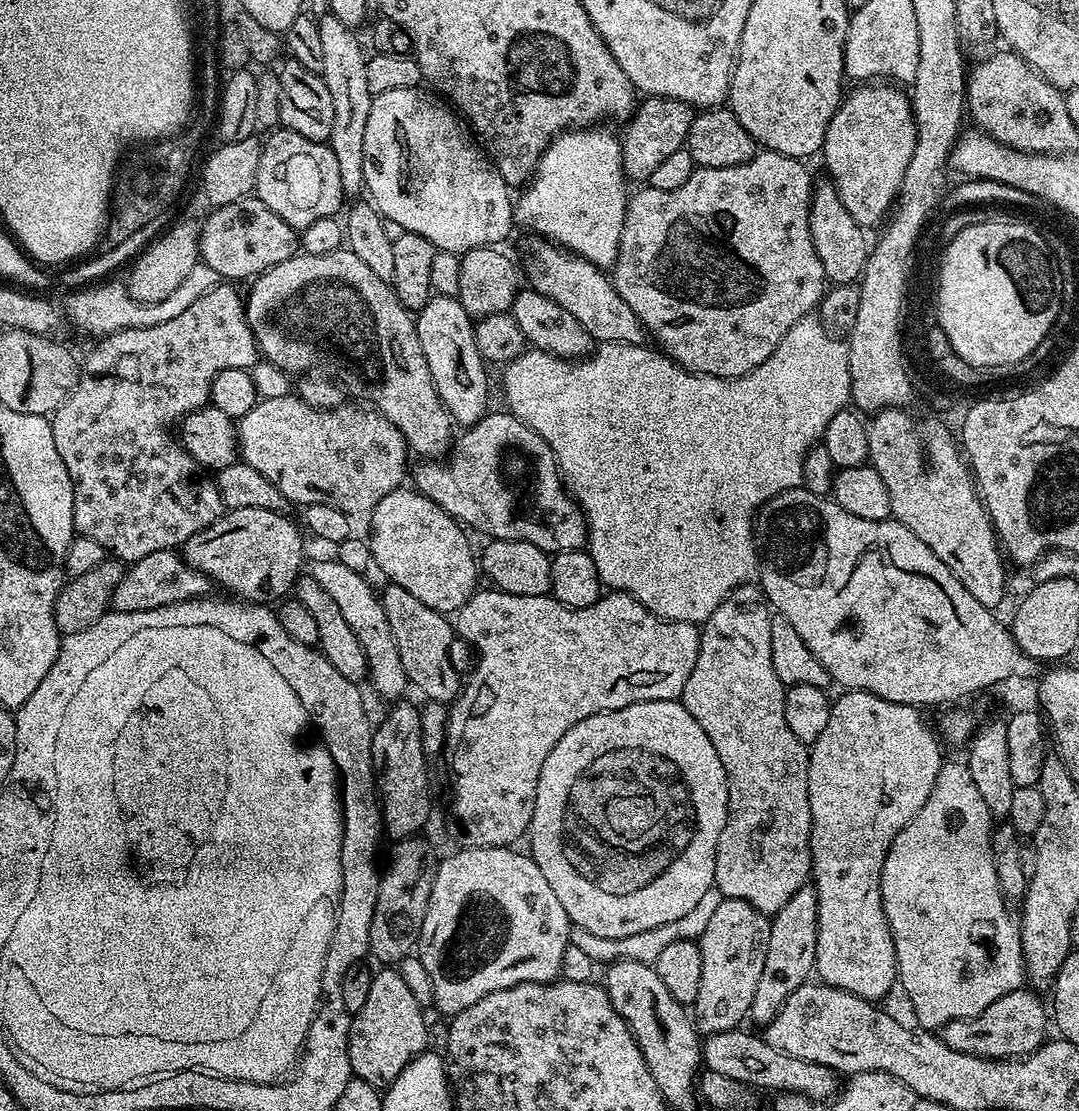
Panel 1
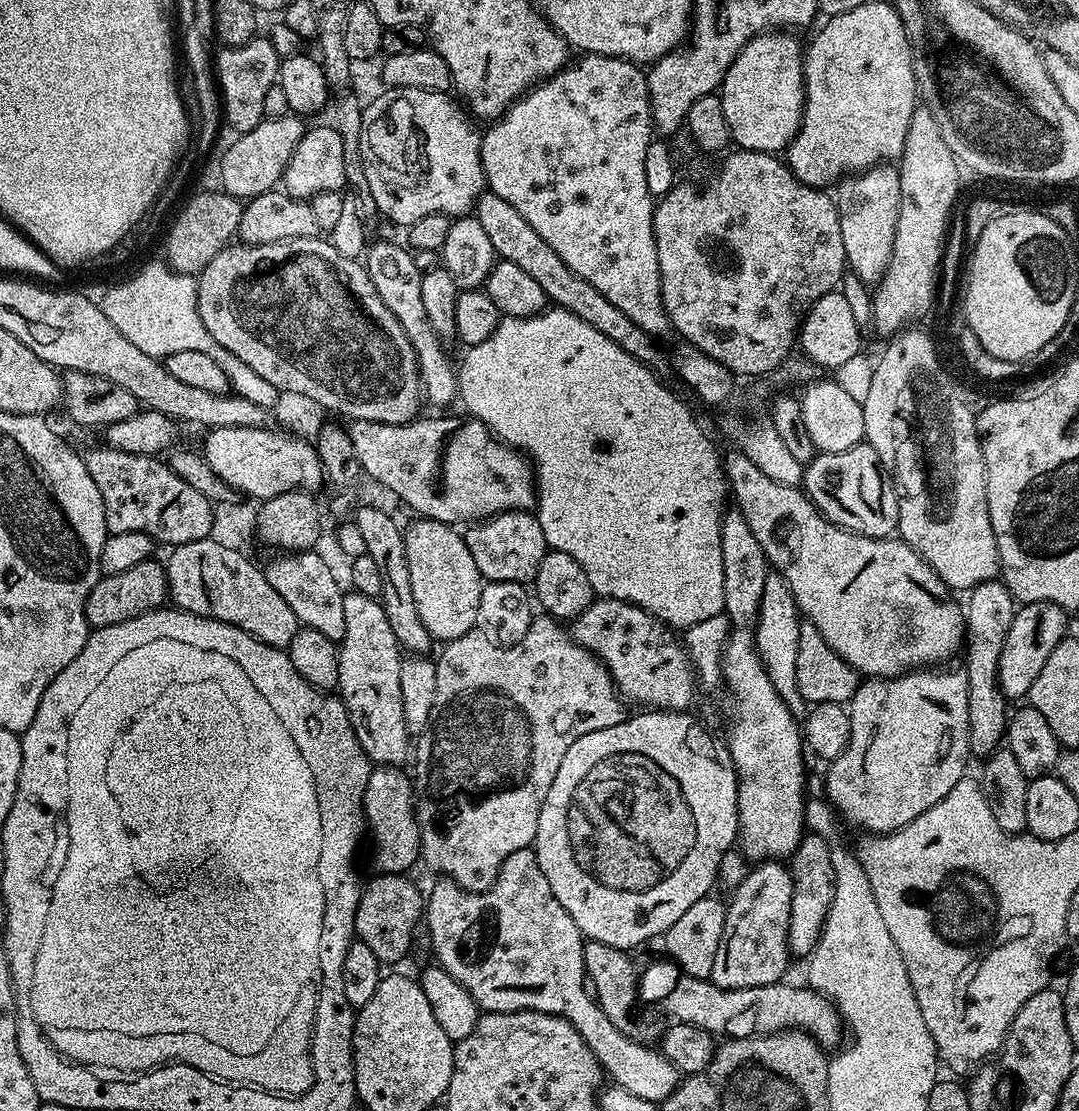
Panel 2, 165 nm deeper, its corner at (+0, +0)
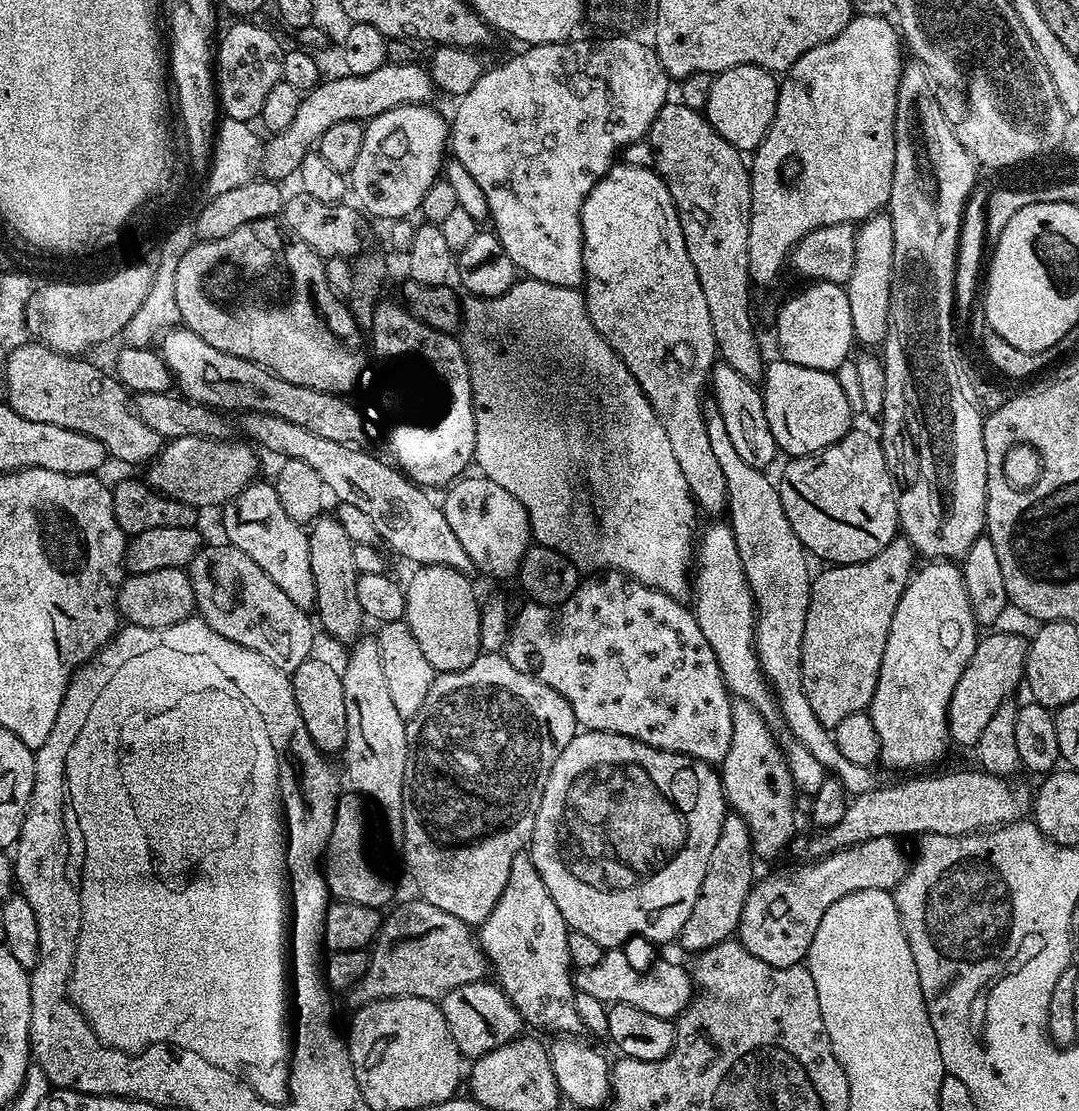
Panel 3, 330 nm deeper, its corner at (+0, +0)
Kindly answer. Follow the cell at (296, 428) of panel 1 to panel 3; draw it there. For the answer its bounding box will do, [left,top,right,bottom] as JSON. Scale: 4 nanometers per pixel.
[147,436,257,510]

